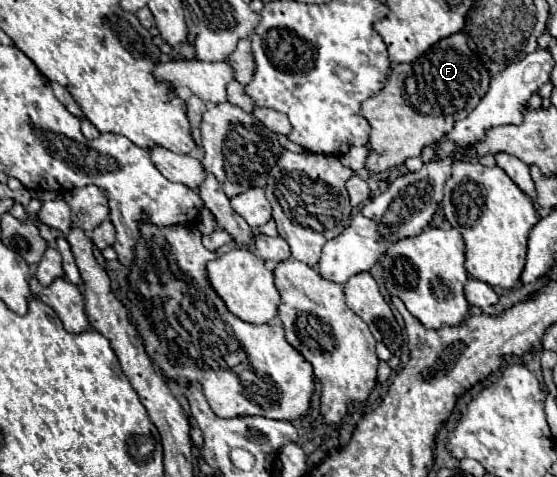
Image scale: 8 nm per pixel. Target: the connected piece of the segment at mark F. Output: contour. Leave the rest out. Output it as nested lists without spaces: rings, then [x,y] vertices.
[[[462,32],[442,38],[412,64],[396,64],[394,70],[390,70],[388,74],[386,86],[376,96],[368,98],[360,108],[360,116],[366,118],[372,128],[366,144],[370,154],[366,158],[364,168],[374,176],[378,172],[386,172],[390,168],[404,164],[406,158],[420,156],[424,146],[432,146],[440,142],[444,134],[448,134],[458,120],[470,114],[470,108],[476,108],[476,104],[482,100],[482,96],[488,90],[488,82],[490,82],[490,74],[480,66],[478,58],[468,48],[466,36]]]

